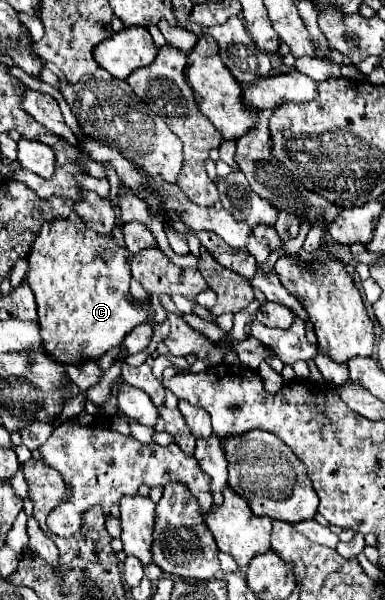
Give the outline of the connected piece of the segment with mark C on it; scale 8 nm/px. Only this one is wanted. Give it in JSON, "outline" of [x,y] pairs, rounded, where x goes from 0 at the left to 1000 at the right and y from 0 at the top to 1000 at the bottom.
{"outline":[[[187,353],[177,363],[145,363],[145,367],[125,367],[114,370],[114,377],[104,380],[104,390],[94,393],[88,407],[83,407],[83,420],[73,427],[73,457],[68,457],[68,467],[94,493],[94,507],[99,507],[99,540],[104,540],[104,557],[109,557],[109,567],[114,567],[114,587],[130,590],[140,600],[161,603],[161,607],[208,607],[213,597],[229,597],[229,600],[249,600],[260,597],[275,583],[317,573],[322,560],[358,540],[374,540],[384,533],[384,520],[353,507],[343,497],[338,497],[338,467],[343,467],[343,453],[338,453],[338,427],[332,427],[332,417],[317,413],[301,397],[291,390],[255,390],[244,387],[197,353]]]}

